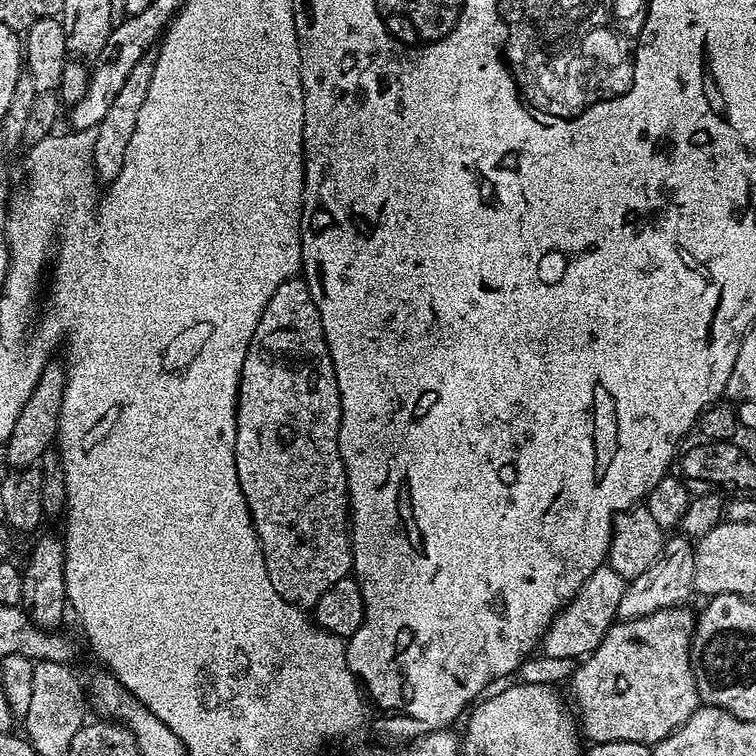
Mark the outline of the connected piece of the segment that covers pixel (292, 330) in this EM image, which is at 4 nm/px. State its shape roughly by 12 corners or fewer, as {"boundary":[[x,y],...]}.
{"boundary":[[308,283],[242,362],[236,469],[270,586],[352,572],[340,395]]}

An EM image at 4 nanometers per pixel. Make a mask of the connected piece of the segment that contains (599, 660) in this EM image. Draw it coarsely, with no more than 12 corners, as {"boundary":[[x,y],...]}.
{"boundary":[[688,606],[616,622],[572,676],[593,745],[701,707]]}

